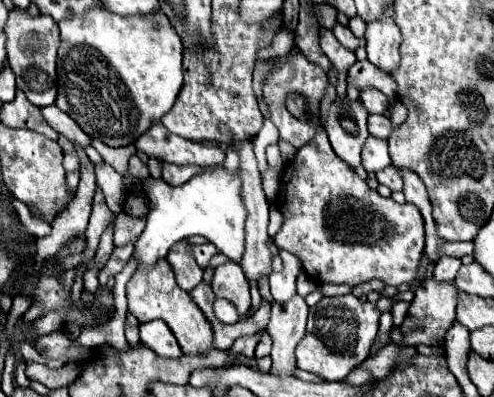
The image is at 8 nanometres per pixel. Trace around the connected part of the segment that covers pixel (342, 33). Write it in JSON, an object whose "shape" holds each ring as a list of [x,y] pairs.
{"shape":[[[336,24],[332,32],[334,32],[336,40],[338,40],[338,42],[348,50],[354,51],[358,46],[365,46],[366,44],[364,37],[359,39],[356,38],[356,36],[350,32],[350,28],[346,28],[346,26],[342,26],[342,24]]]}

